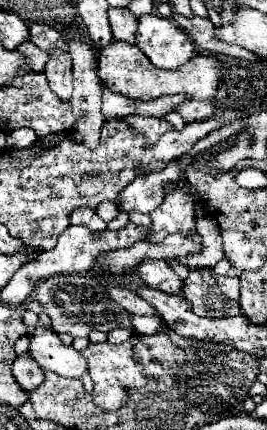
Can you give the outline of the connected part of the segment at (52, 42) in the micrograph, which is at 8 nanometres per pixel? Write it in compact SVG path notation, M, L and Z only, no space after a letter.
M31 24L29 26L29 40L35 46L39 46L41 50L47 50L47 52L51 52L53 48L67 50L67 44L63 42L61 34L47 24Z

